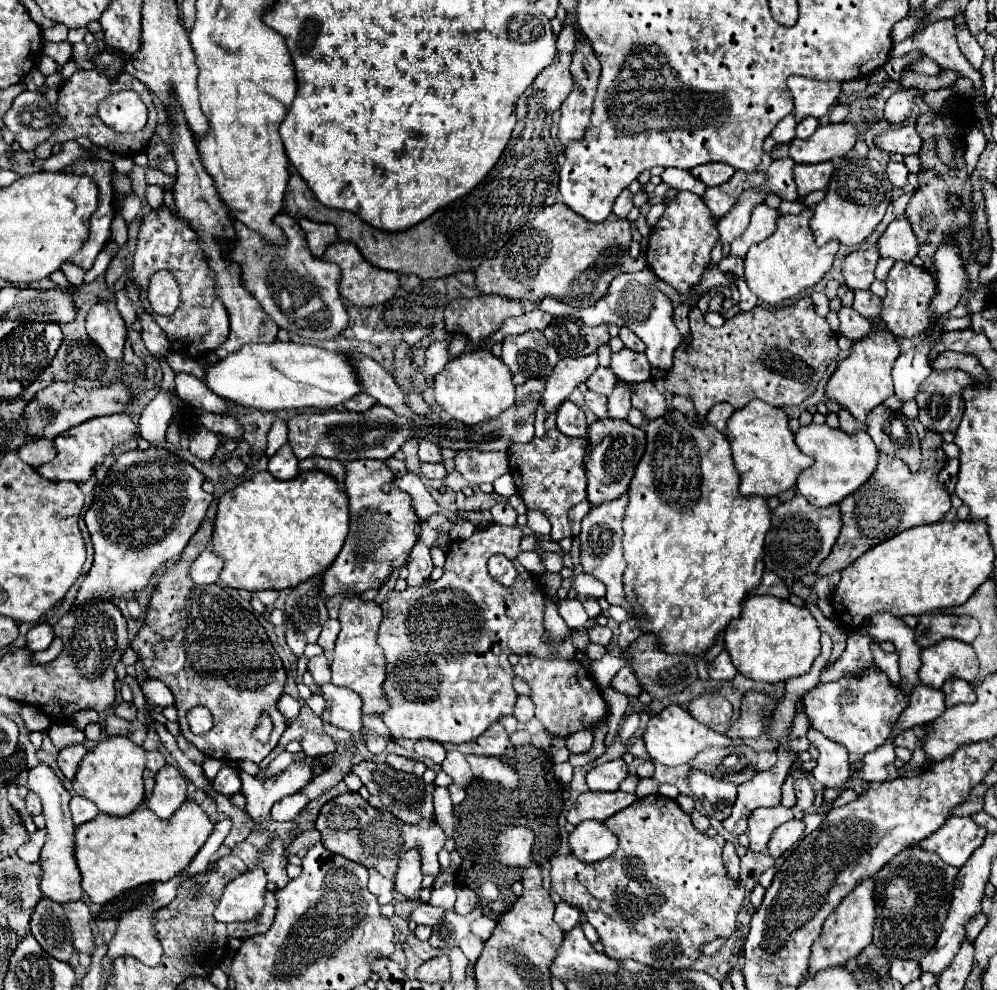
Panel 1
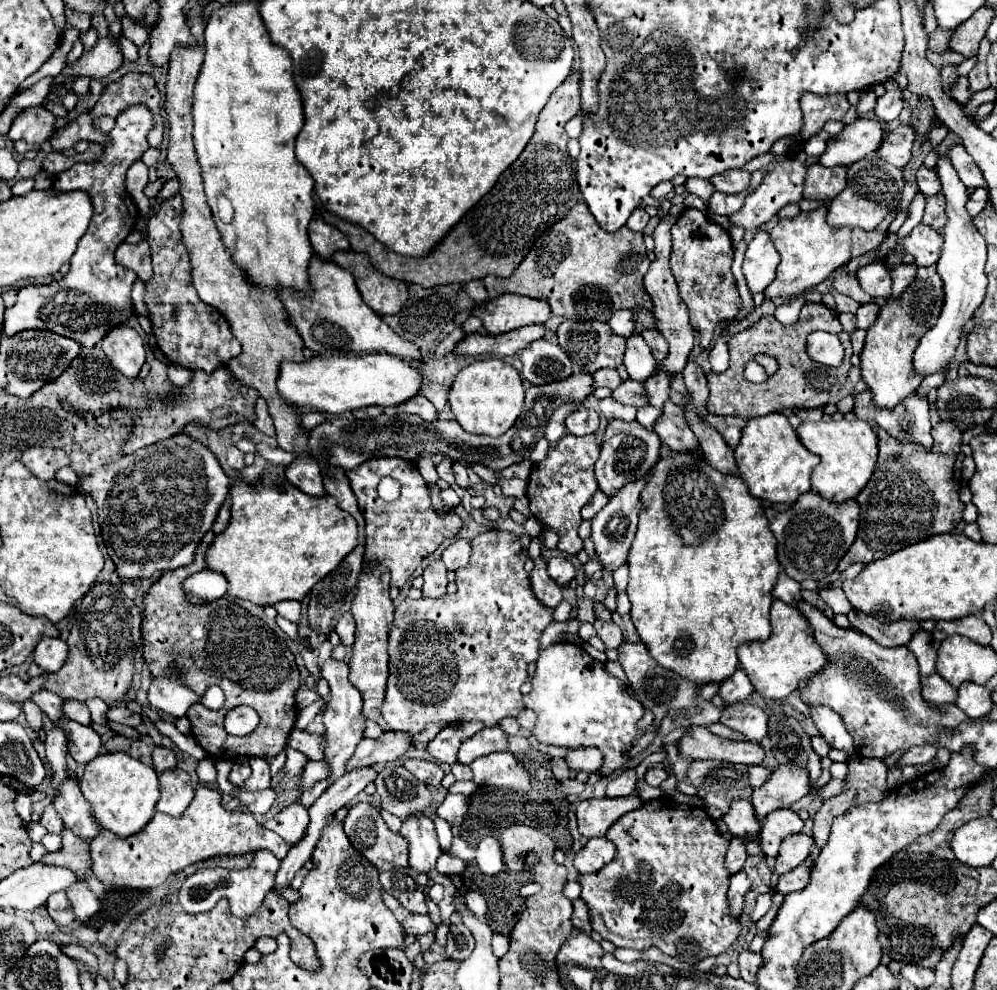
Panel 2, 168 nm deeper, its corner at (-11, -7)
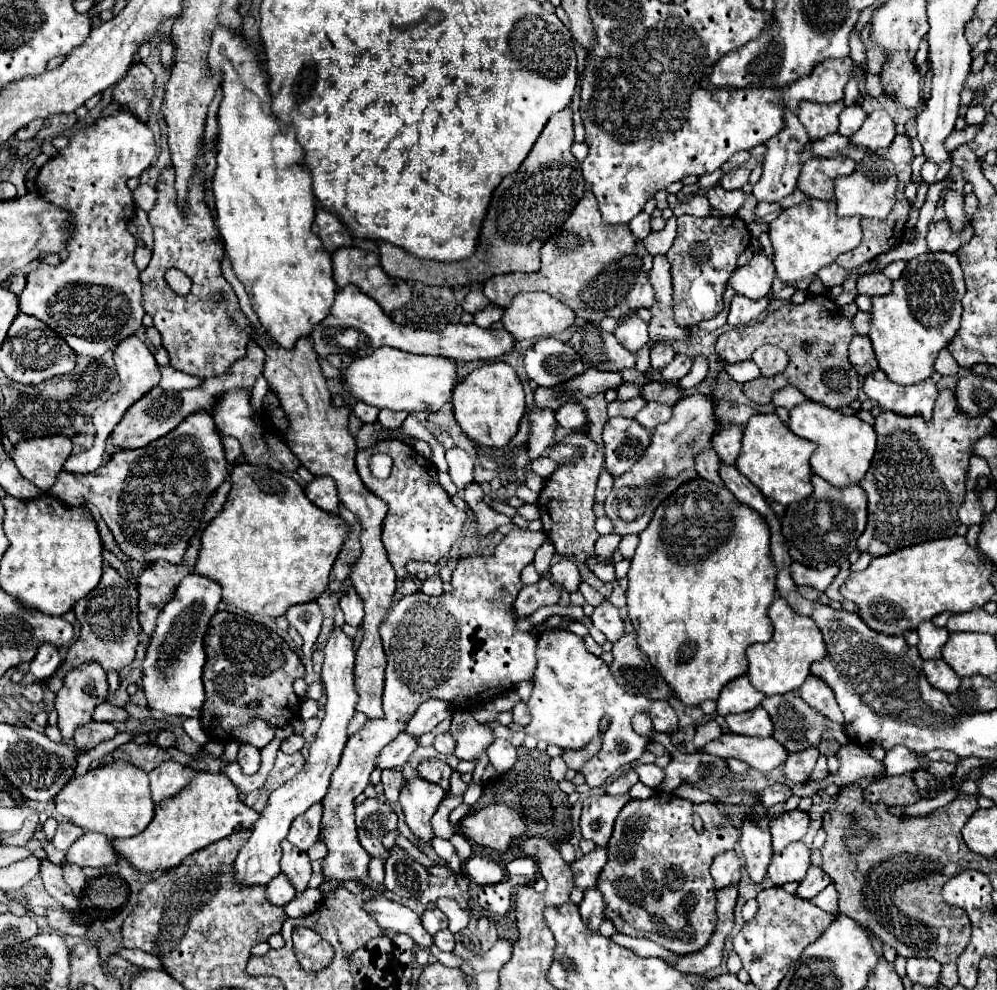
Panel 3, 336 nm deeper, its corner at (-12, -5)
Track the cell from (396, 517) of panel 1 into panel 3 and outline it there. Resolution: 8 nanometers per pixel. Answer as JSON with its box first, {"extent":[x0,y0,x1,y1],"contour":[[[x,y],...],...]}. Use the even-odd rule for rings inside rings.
{"extent":[357,441,467,577],"contour":[[[381,441],[381,445],[373,445],[373,449],[363,449],[357,453],[357,471],[369,491],[389,505],[389,513],[383,523],[383,545],[397,577],[405,577],[405,565],[409,559],[437,563],[451,551],[453,543],[463,531],[467,513],[451,503],[449,495],[439,485],[437,469],[429,459],[421,457],[403,441]],[[375,447],[377,451],[393,457],[393,471],[389,479],[377,479],[369,471],[369,459],[375,455]]]}

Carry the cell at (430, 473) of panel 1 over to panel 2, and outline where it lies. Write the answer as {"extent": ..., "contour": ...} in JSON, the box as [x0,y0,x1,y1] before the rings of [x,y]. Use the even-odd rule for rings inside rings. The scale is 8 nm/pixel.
{"extent":[436,457,454,485],"contour":[[[444,457],[444,459],[442,459],[442,463],[436,467],[436,471],[438,471],[440,479],[448,481],[450,485],[454,483],[454,475],[452,475],[452,459],[450,459],[450,457]]]}

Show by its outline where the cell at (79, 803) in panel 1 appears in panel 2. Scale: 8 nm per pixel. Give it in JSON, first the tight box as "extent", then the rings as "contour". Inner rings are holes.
{"extent":[54,777,100,841],"contour":[[[70,777],[62,783],[60,795],[54,801],[54,807],[60,813],[60,817],[64,819],[64,823],[68,823],[68,827],[78,837],[84,837],[84,839],[90,841],[98,835],[100,825],[96,823],[96,817],[92,815],[92,809],[88,807],[88,801],[80,793],[78,783],[72,781]]]}

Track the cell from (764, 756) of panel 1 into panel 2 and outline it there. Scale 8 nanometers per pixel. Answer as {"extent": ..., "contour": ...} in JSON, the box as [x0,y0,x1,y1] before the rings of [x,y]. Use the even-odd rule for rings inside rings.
{"extent":[750,765,770,787],"contour":[[[754,765],[754,767],[750,767],[750,785],[752,787],[760,787],[760,785],[764,785],[766,781],[768,781],[768,777],[770,777],[770,769],[766,769],[766,767],[762,767],[762,765]]]}

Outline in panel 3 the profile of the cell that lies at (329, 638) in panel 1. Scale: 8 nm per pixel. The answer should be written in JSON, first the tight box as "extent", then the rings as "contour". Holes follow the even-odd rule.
{"extent":[339,587,363,627],"contour":[[[353,587],[343,593],[339,605],[341,605],[341,609],[345,613],[345,621],[349,625],[355,625],[355,627],[361,625],[361,621],[363,621],[363,601]]]}

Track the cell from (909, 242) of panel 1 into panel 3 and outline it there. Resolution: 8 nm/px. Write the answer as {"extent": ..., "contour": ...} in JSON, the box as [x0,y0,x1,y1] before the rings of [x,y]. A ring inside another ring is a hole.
{"extent":[927,221,973,253],"contour":[[[935,221],[929,223],[929,233],[927,233],[927,245],[929,251],[947,251],[955,253],[961,245],[965,245],[973,237],[973,227],[969,223],[969,229],[965,233],[953,233],[949,229],[949,221]]]}

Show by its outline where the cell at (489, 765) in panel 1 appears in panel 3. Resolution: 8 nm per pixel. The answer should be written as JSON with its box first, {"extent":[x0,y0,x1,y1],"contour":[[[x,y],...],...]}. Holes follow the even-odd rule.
{"extent":[487,739,517,773],"contour":[[[495,739],[489,749],[487,749],[487,755],[489,755],[489,763],[499,771],[499,773],[505,773],[509,771],[515,761],[517,761],[517,749],[505,741],[505,739]]]}

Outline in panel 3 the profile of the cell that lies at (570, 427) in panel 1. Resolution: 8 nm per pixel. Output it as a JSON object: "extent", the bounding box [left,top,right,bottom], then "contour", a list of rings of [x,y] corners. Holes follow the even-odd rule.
{"extent":[555,403,587,431],"contour":[[[569,403],[555,411],[555,419],[561,427],[573,431],[573,429],[581,429],[587,423],[587,413],[581,403]]]}

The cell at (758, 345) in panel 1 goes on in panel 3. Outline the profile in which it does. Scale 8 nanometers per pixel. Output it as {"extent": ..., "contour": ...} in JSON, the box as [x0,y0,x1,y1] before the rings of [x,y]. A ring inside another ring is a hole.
{"extent":[717,295,859,409],"contour":[[[809,295],[805,303],[785,303],[777,311],[769,313],[765,321],[757,325],[743,325],[735,327],[727,333],[721,333],[717,339],[717,353],[721,359],[727,363],[737,363],[743,359],[749,359],[753,351],[761,345],[777,345],[781,347],[787,357],[789,365],[785,367],[785,373],[779,373],[775,377],[759,377],[755,381],[747,381],[743,385],[745,395],[759,403],[765,405],[771,401],[771,395],[777,389],[783,389],[787,385],[797,387],[807,399],[823,403],[831,409],[841,409],[851,405],[857,399],[859,393],[859,375],[855,371],[853,379],[853,367],[847,359],[847,347],[855,335],[853,321],[847,319],[841,313],[841,307],[825,297],[825,295]],[[803,343],[809,343],[809,351],[803,349]]]}

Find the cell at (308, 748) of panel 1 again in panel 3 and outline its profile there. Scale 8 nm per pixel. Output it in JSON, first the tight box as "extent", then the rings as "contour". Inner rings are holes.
{"extent":[281,735,305,755],"contour":[[[291,735],[291,737],[287,737],[287,739],[281,743],[281,751],[287,753],[287,755],[293,755],[293,753],[301,751],[303,745],[305,745],[305,739],[303,739],[301,735]]]}

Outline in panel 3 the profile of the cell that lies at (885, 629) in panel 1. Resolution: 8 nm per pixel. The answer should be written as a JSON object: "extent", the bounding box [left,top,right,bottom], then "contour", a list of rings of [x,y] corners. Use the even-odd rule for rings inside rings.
{"extent":[919,621,949,659],"contour":[[[931,621],[919,625],[919,653],[923,659],[939,659],[941,649],[949,639],[949,631],[945,627],[937,627]]]}

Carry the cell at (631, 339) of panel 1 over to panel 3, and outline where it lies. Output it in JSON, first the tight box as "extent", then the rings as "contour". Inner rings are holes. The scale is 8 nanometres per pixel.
{"extent":[651,341,675,369],"contour":[[[659,341],[651,347],[651,367],[655,369],[663,369],[669,361],[673,361],[673,357],[675,357],[675,351],[669,343]]]}

